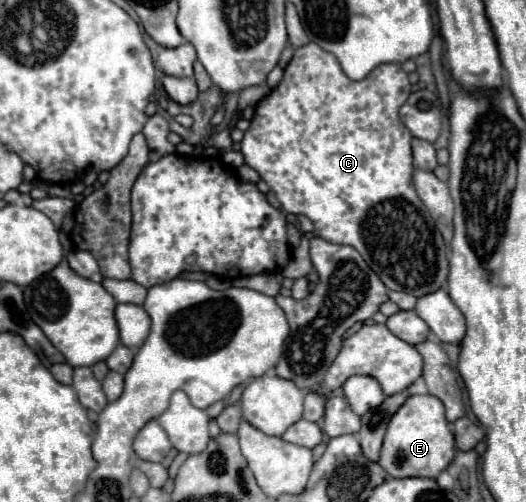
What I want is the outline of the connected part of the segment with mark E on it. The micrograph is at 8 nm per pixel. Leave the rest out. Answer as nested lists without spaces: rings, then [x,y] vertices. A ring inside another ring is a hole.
[[[425,394],[425,396],[409,396],[405,404],[389,420],[379,464],[393,478],[407,478],[407,476],[437,478],[439,472],[449,466],[453,456],[455,456],[455,440],[449,422],[445,420],[443,402],[437,396]]]

